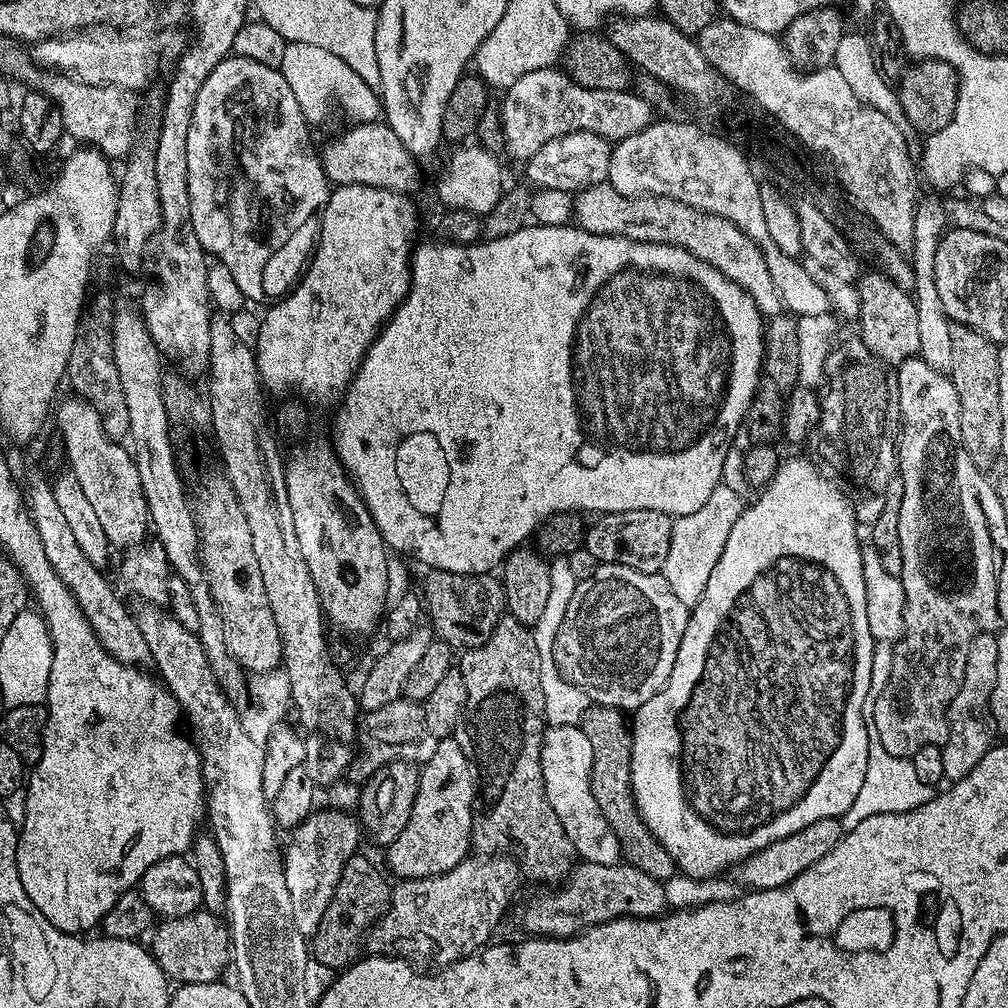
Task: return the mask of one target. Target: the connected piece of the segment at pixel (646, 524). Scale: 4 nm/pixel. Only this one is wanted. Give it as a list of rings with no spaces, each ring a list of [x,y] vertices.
[[[626,510],[605,512],[587,525],[584,547],[598,558],[601,564],[621,564],[639,572],[659,573],[670,551],[673,517],[658,510]]]

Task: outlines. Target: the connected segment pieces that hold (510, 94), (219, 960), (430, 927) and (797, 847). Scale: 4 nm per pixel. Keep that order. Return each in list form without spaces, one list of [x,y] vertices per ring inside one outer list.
[[[547,67],[526,73],[512,88],[503,93],[504,105],[499,105],[502,144],[520,162],[527,162],[546,142],[562,138],[571,132],[593,132],[609,142],[624,140],[638,134],[653,123],[653,105],[635,91],[590,90],[568,77],[559,67]]]
[[[197,910],[185,916],[161,919],[155,925],[151,936],[152,956],[169,981],[177,985],[215,984],[223,977],[220,975],[227,968],[229,971],[232,960],[232,933],[227,923],[215,912]]]
[[[476,854],[446,874],[400,880],[390,888],[390,903],[384,915],[368,929],[366,948],[374,956],[394,956],[416,966],[447,966],[467,956],[475,956],[493,939],[496,927],[522,881],[522,869],[511,855]]]
[[[822,818],[818,822],[810,822],[810,826],[802,826],[802,830],[786,838],[778,838],[778,842],[770,842],[770,846],[758,850],[753,856],[747,856],[742,863],[731,869],[731,879],[744,890],[781,888],[794,878],[798,878],[802,870],[814,866],[818,858],[826,858],[826,854],[830,854],[830,850],[838,846],[840,839],[842,839],[842,829],[839,819]]]

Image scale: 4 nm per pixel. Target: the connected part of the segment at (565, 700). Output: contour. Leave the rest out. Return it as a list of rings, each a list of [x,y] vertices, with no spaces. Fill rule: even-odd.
[[[556,558],[550,563],[550,599],[546,602],[546,611],[532,628],[532,637],[538,646],[540,673],[542,674],[542,692],[545,694],[545,710],[547,719],[552,722],[579,725],[580,719],[590,706],[588,695],[578,686],[560,675],[556,661],[556,635],[562,626],[562,618],[566,618],[568,600],[574,598],[574,590],[578,581],[570,571],[570,562],[566,558]]]

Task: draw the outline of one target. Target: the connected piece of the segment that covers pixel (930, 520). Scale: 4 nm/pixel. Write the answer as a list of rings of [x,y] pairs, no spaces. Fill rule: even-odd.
[[[919,358],[904,360],[895,369],[896,385],[898,386],[898,406],[900,407],[900,435],[898,437],[898,484],[900,480],[900,509],[895,513],[898,518],[898,538],[902,541],[902,590],[906,594],[906,610],[904,611],[904,634],[896,641],[892,649],[892,665],[890,666],[890,682],[879,689],[880,696],[871,701],[870,724],[874,729],[875,739],[886,750],[895,756],[910,758],[922,746],[942,746],[948,737],[948,707],[958,694],[958,686],[962,686],[962,674],[966,674],[966,654],[970,654],[970,642],[983,632],[991,632],[996,624],[996,609],[993,608],[992,553],[989,552],[988,533],[985,532],[984,520],[976,502],[976,494],[982,482],[990,482],[982,469],[970,458],[966,446],[962,442],[960,429],[960,403],[958,390],[954,390],[951,375],[934,370],[926,361]]]

